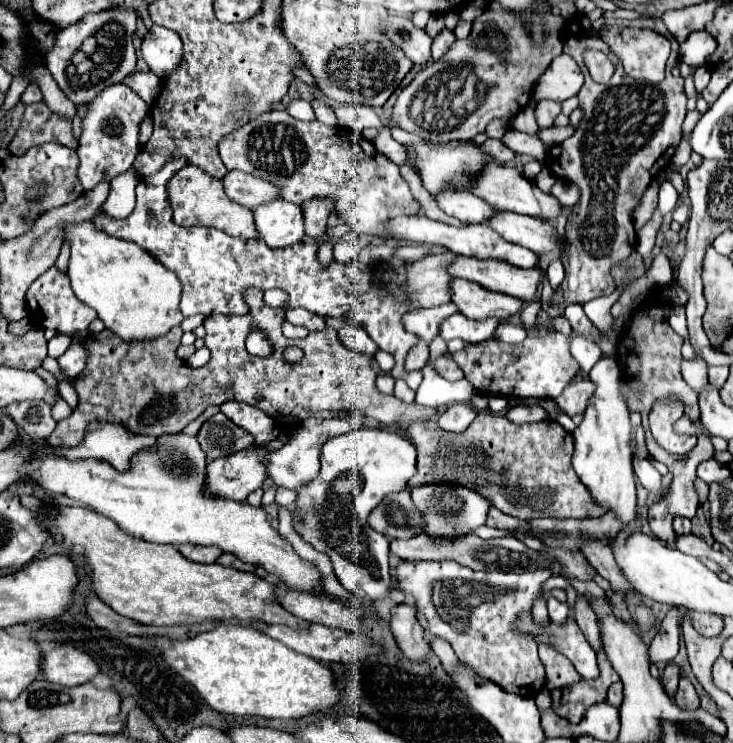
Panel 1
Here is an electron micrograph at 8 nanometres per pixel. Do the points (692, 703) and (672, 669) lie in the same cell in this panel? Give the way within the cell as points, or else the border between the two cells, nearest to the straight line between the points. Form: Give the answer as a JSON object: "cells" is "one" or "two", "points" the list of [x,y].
{"cells":"two","points":[[673,699],[676,695],[679,686],[679,681],[682,676]]}

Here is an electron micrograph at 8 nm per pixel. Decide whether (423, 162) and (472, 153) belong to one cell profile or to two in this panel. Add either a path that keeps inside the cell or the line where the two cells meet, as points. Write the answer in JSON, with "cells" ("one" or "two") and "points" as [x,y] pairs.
{"cells":"one","points":[[447,165]]}

